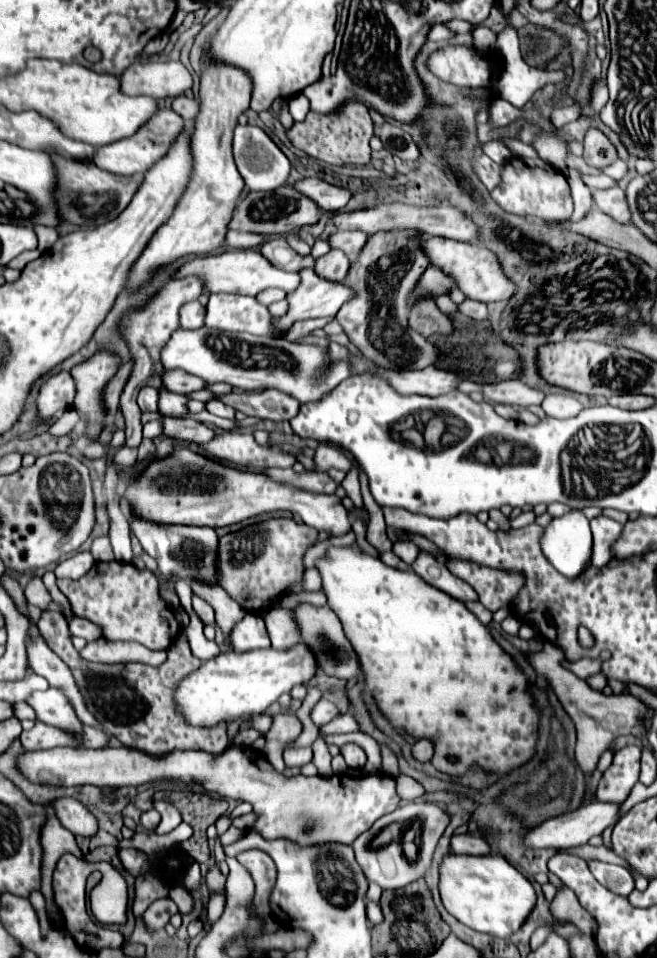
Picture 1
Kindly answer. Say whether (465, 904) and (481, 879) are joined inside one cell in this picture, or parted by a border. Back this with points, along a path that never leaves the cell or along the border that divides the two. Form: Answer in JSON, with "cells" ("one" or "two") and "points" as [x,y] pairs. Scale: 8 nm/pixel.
{"cells":"one","points":[[466,890]]}

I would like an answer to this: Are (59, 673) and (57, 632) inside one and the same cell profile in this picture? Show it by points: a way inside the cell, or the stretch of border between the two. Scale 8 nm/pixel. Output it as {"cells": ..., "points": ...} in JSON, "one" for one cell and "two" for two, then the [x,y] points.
{"cells":"two","points":[[36,625],[44,641],[50,646],[50,649],[53,649],[54,653],[71,669],[75,684],[78,684],[79,692],[86,703]]}

